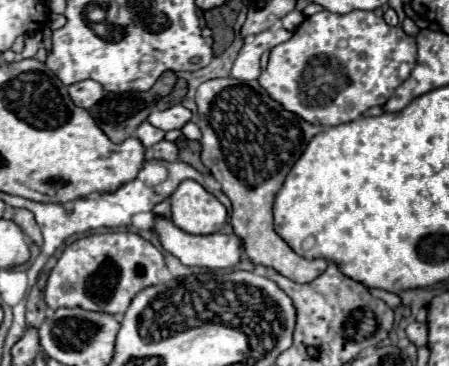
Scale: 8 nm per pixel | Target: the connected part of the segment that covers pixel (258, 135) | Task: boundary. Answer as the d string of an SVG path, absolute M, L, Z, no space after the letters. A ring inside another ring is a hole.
M234 77L204 81L196 91L198 127L202 131L202 163L222 185L224 195L232 201L230 223L234 233L244 241L244 253L264 267L274 267L296 283L310 283L328 263L324 259L304 259L274 231L272 203L288 171L304 153L310 139L324 131L298 115L292 115L280 103L268 97L258 81L240 81Z

